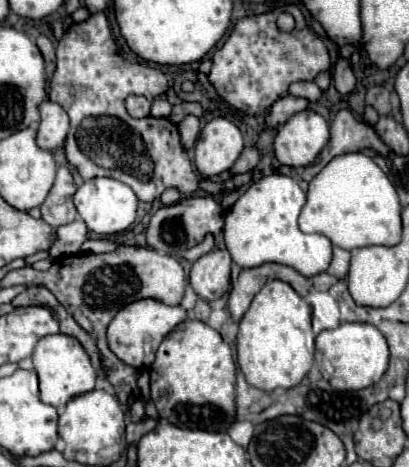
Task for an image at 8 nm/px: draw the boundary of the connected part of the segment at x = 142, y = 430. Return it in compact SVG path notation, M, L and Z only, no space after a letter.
M144 416L142 420L137 423L130 422L126 426L126 441L127 447L130 445L137 445L139 439L149 431L153 430L157 425L157 420Z

